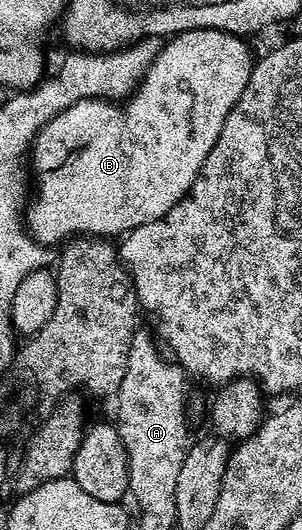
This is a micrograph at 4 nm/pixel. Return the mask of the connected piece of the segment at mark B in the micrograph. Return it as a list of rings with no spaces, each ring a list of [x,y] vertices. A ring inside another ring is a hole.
[[[189,29],[183,33],[173,34],[161,46],[138,88],[121,103],[115,103],[113,100],[76,102],[47,122],[36,134],[32,146],[32,156],[34,155],[32,200],[24,213],[24,225],[29,236],[43,247],[58,244],[61,246],[79,235],[118,239],[144,223],[152,223],[168,215],[168,211],[172,211],[172,207],[176,207],[176,203],[184,199],[192,183],[196,183],[196,175],[200,175],[200,167],[204,167],[204,159],[208,159],[208,151],[212,151],[212,147],[216,147],[216,139],[220,139],[220,127],[224,127],[224,119],[228,119],[228,111],[236,107],[236,99],[240,99],[240,95],[244,95],[244,87],[248,87],[248,79],[254,69],[255,58],[250,57],[250,49],[242,41],[245,40],[239,34],[225,33],[222,29]]]

